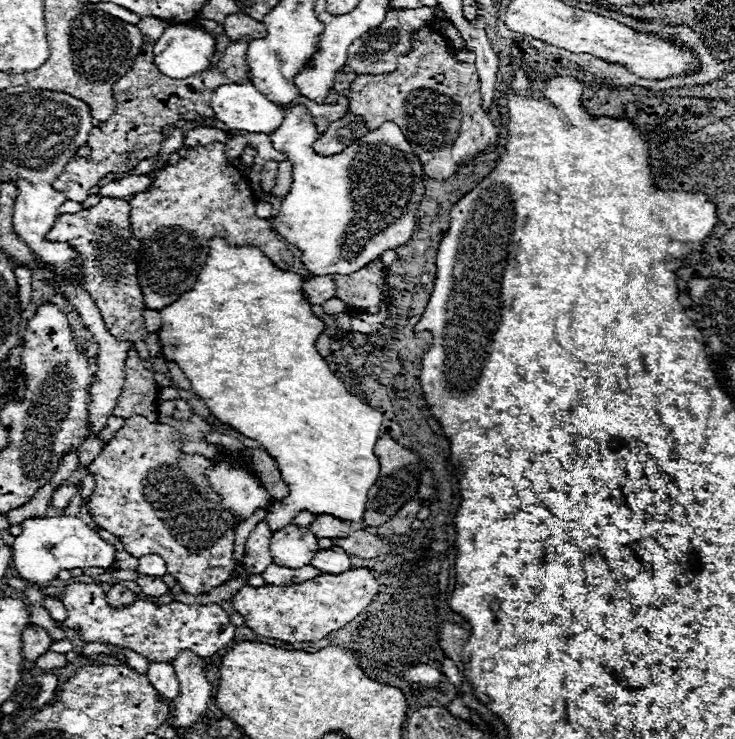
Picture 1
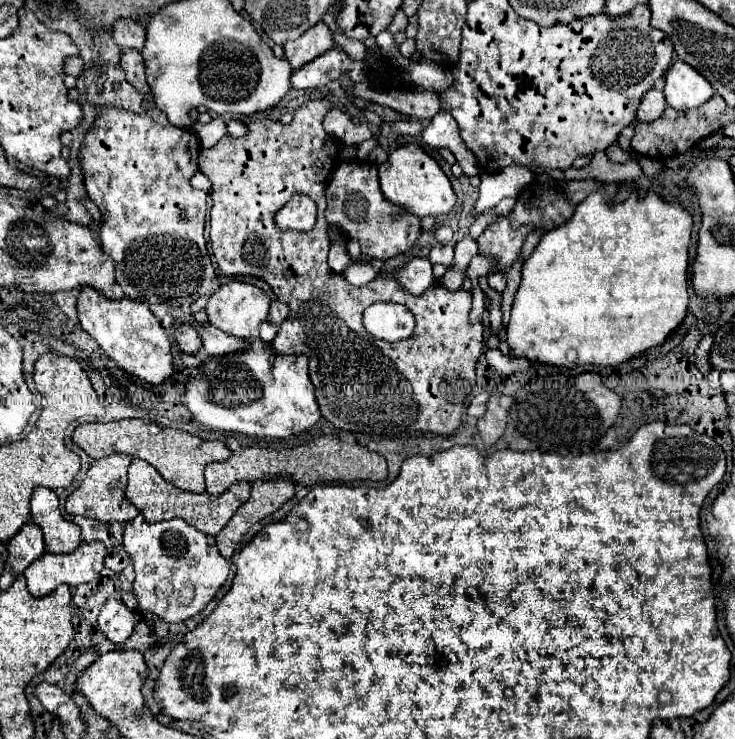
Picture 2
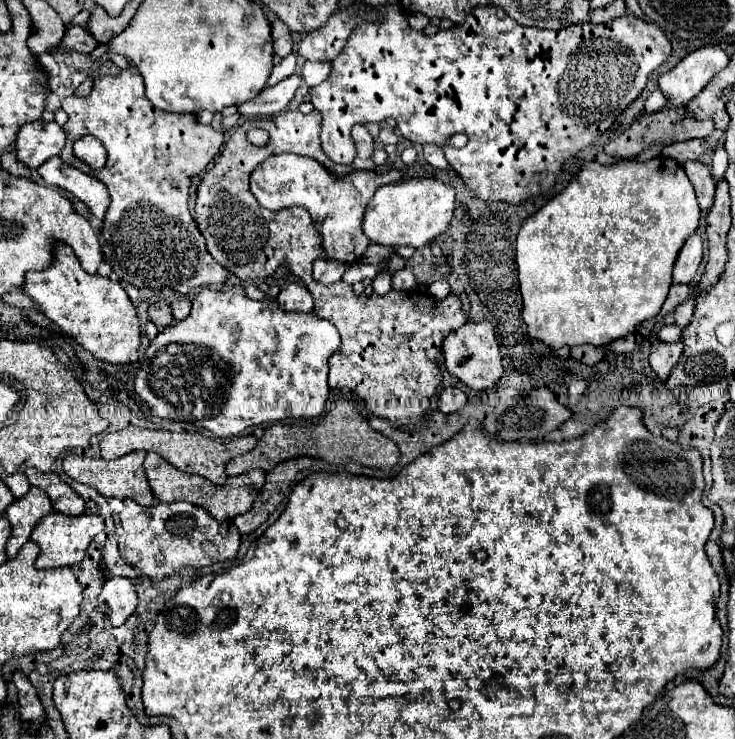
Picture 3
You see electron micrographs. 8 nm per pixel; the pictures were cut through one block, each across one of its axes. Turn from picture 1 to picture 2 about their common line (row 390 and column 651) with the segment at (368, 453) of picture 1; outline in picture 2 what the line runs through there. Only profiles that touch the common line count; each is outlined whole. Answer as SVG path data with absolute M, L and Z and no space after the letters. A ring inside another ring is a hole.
M604 184L602 188L598 188L596 192L592 192L586 200L582 200L578 204L574 216L566 224L562 224L562 226L546 232L540 238L540 242L534 248L532 256L524 262L522 284L520 284L520 288L516 292L514 308L512 308L512 318L510 318L510 324L506 328L508 344L512 348L512 354L510 354L512 358L526 358L530 362L572 368L572 364L566 362L566 352L570 348L574 348L578 352L576 366L584 366L584 364L620 366L620 364L628 362L630 358L638 356L640 352L644 352L644 350L648 350L652 346L662 344L684 322L684 318L688 314L688 248L690 248L690 234L692 234L692 218L690 218L690 214L680 206L680 202L666 202L658 194L652 194L652 192L644 200L640 200L638 194L632 192L630 198L624 200L622 204L610 206L608 200L614 194L616 194L616 184Z

